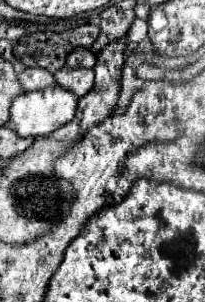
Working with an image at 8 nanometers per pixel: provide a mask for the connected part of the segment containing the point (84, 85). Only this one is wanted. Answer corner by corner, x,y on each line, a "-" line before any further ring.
59,69
55,79
61,87
71,89
77,97
83,97
93,87
93,71
91,69

